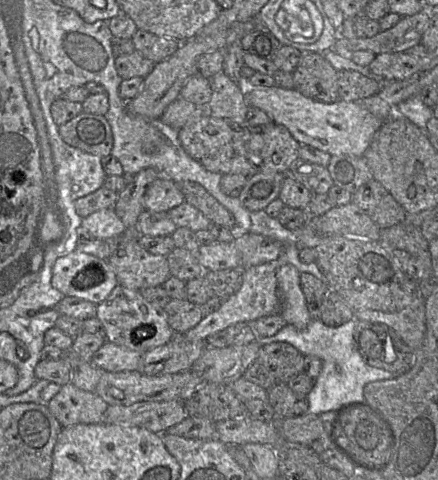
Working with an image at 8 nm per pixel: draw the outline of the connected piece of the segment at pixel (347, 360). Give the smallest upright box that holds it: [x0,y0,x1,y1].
[256,318,401,415]

